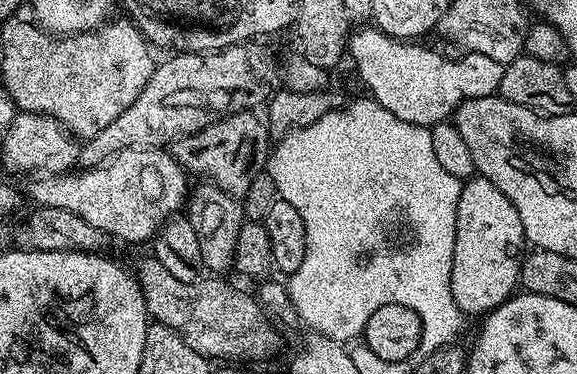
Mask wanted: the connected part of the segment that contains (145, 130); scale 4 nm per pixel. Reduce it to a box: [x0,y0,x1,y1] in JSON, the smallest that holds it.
[78,40,280,168]

